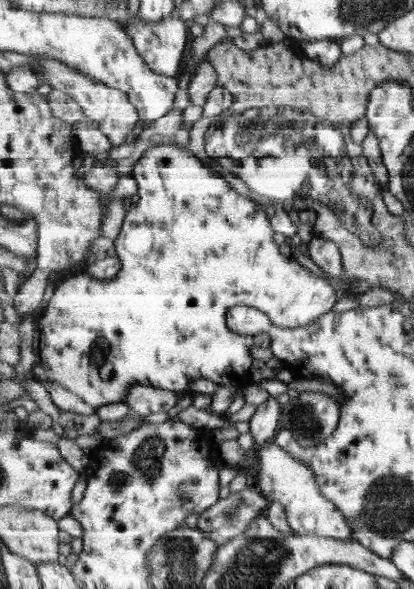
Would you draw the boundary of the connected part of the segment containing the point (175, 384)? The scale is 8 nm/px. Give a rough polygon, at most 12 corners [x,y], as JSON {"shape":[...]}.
{"shape":[[143,152],[121,272],[60,283],[33,377],[96,414],[135,385],[243,389],[233,306],[300,328],[329,280],[265,206]]}

